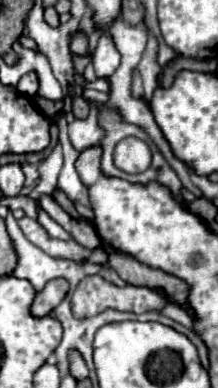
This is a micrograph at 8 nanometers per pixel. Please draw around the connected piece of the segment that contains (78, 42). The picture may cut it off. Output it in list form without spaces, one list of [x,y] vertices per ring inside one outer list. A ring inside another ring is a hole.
[[[76,31],[72,37],[70,37],[70,51],[72,55],[88,55],[88,37],[84,31]]]

